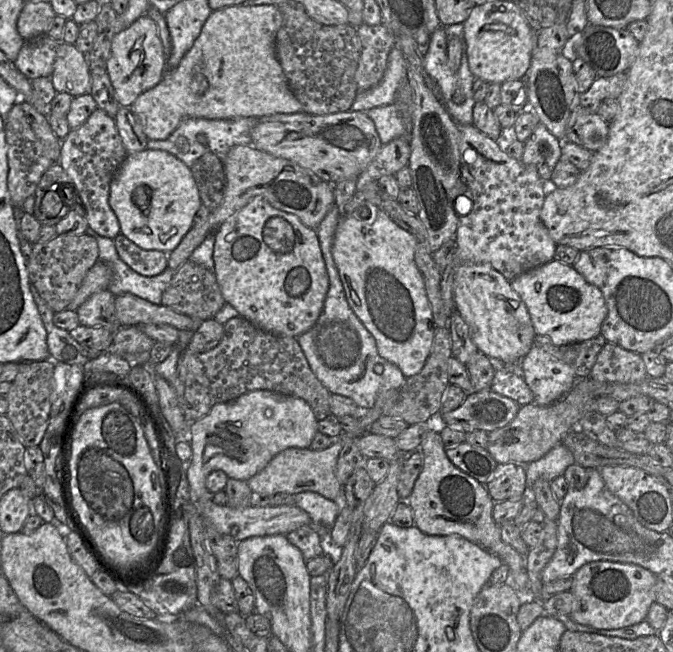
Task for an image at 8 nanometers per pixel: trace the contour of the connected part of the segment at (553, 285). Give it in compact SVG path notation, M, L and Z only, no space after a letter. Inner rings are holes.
M552 260L511 281L530 314L536 335L548 336L554 345L583 342L601 334L608 308L601 290L588 283L572 265Z

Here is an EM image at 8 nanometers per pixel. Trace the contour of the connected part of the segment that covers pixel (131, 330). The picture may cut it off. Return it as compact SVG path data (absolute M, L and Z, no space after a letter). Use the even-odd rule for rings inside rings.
M131 325L116 332L107 352L124 358L131 366L143 365L150 361L154 343L138 325Z

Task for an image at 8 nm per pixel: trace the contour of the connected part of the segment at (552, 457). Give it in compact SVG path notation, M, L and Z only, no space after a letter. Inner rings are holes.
M558 444L539 460L525 466L527 488L538 479L553 481L564 475L567 467L574 463L576 462L571 451L565 445Z

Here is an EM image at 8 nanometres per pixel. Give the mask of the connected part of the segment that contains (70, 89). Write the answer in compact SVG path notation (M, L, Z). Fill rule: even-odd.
M59 42L51 81L56 92L66 92L73 97L90 92L87 55L77 50L74 44Z

